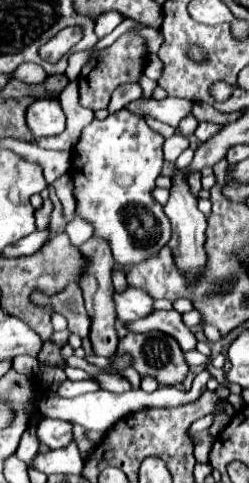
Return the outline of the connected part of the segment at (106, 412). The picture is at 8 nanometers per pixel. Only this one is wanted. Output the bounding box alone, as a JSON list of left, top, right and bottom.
[39,370,212,432]

